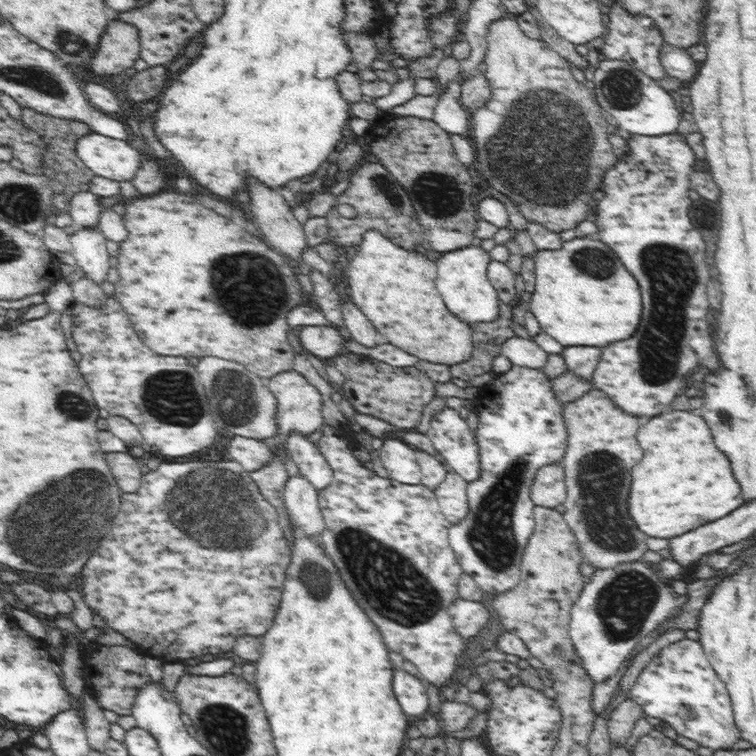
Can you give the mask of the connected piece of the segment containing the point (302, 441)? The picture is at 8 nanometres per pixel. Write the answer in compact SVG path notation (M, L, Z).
M294 431L287 436L286 446L291 460L298 466L299 473L305 476L318 492L329 486L333 470L320 453L317 443L312 443L310 438Z

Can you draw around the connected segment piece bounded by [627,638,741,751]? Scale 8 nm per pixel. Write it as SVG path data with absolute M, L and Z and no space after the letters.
M686 638L660 650L638 674L638 680L627 696L642 707L644 714L657 718L662 725L674 729L678 735L698 743L700 747L714 751L732 749L741 740L726 685L712 668L697 640Z

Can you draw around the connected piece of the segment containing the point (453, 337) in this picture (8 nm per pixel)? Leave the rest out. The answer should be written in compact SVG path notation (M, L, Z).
M370 229L362 237L360 246L357 246L354 258L344 267L343 279L347 281L354 305L366 315L380 334L386 336L388 343L430 363L452 366L471 359L473 351L471 326L450 312L443 302L437 289L437 267L432 255L401 248L380 232Z

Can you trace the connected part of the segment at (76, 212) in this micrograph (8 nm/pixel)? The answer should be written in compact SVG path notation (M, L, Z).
M78 191L69 202L69 214L76 228L98 228L98 217L105 208L92 192Z

